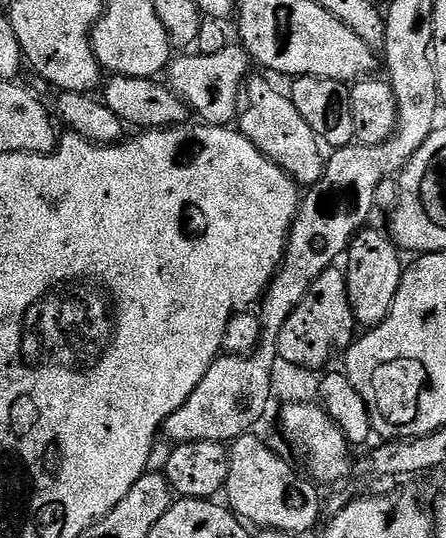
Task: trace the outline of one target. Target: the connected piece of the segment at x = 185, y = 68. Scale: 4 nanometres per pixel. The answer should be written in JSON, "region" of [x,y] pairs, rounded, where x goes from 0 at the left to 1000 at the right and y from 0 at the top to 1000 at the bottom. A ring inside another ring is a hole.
{"region":[[[516,82],[509,89],[500,89],[500,97],[482,97],[482,104],[424,99],[417,108],[386,110],[374,130],[377,158],[422,203],[426,197],[451,217],[444,221],[453,229],[473,234],[513,234],[520,219],[525,225],[534,217],[531,188],[538,186],[540,175],[545,182],[545,162],[561,143],[563,110],[556,97],[538,82]]]}

